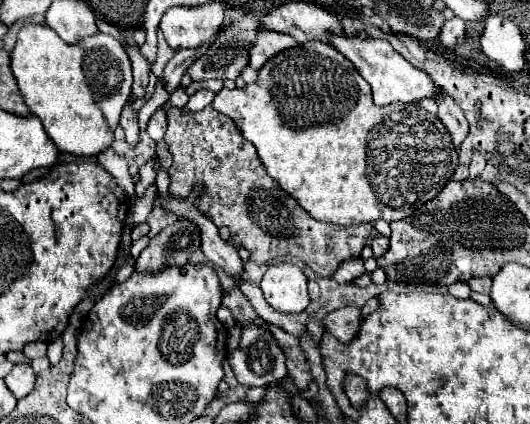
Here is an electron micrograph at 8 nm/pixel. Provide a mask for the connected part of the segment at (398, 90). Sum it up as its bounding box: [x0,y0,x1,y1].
[330,34,438,106]

